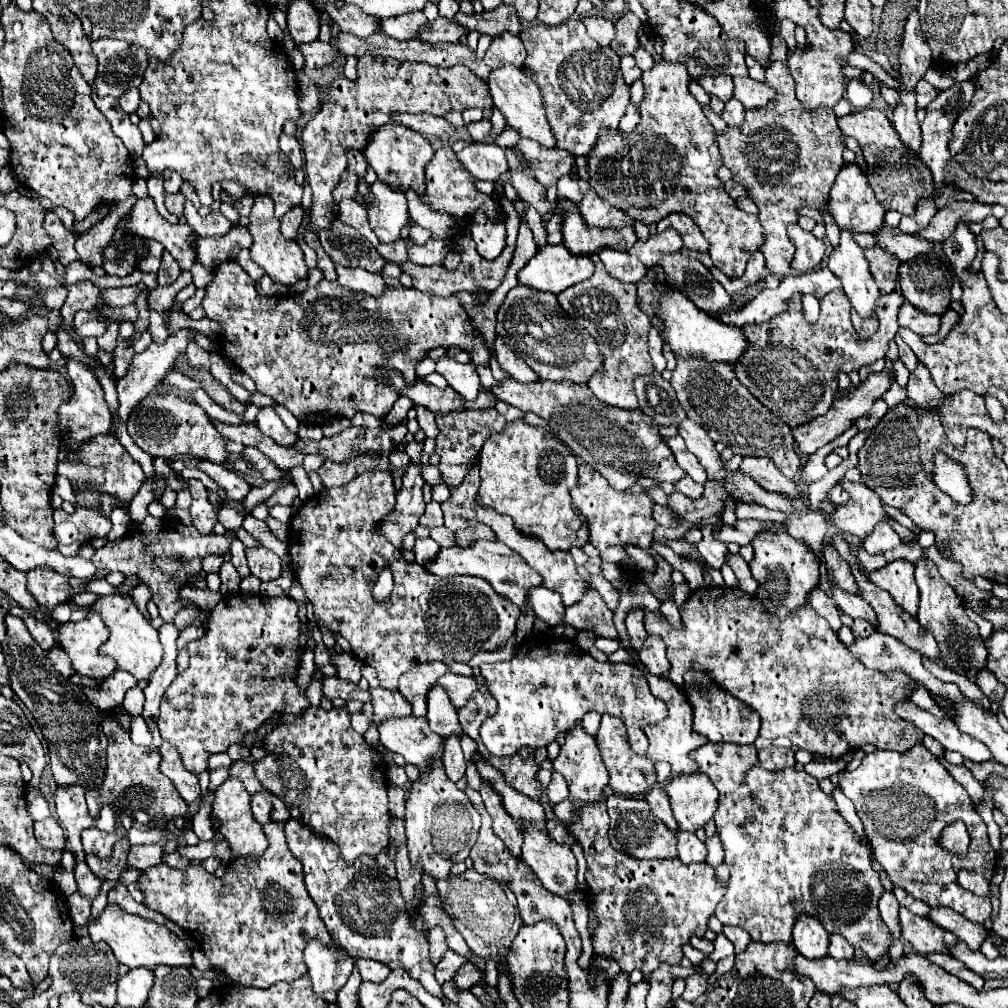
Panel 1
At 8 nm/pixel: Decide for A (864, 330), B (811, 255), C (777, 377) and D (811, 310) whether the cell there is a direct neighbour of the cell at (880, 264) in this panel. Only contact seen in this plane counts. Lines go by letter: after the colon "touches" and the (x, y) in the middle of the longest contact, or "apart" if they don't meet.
A: apart
B: apart
C: touches (889, 293)
D: apart

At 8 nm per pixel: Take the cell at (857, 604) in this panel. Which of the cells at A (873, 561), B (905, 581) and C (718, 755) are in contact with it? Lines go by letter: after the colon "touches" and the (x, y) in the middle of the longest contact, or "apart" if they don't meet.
A: apart
B: apart
C: apart

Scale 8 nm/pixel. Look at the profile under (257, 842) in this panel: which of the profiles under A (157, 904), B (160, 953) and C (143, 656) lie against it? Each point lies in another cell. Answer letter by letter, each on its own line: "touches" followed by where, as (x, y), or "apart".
A: touches (263, 851)
B: apart
C: apart

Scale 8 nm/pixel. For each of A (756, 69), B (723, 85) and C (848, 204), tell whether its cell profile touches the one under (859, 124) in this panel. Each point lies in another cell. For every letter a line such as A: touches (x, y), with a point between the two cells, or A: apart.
A: apart
B: apart
C: touches (872, 188)

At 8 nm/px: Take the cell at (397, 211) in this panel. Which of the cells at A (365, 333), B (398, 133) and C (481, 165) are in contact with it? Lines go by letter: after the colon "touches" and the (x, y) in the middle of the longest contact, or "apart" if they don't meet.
A: apart
B: touches (390, 187)
C: apart

